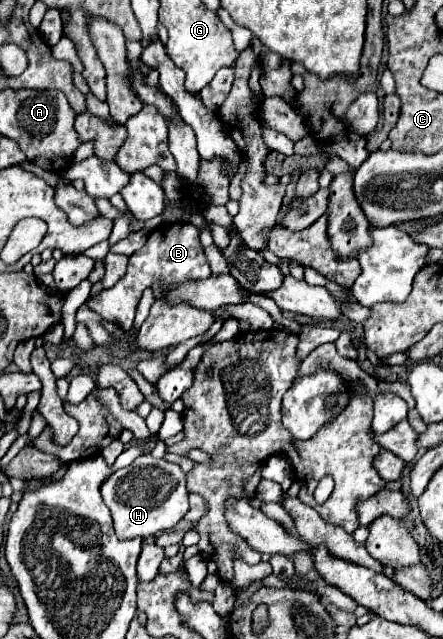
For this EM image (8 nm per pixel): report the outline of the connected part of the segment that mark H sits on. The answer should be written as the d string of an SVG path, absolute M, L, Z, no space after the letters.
M150 453L140 455L128 467L114 471L102 485L102 499L112 513L114 529L120 539L152 537L170 531L190 509L188 495L184 471L174 463L154 459Z

